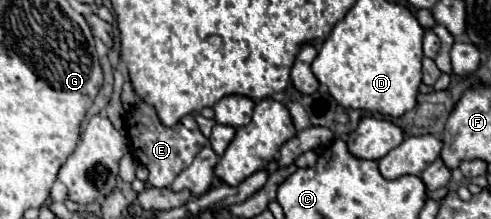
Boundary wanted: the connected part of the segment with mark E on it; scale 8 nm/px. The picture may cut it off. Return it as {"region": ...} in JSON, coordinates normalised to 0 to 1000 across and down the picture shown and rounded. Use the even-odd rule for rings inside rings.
{"region":[[[281,470],[265,516],[261,516],[261,626],[269,653],[269,708],[285,735],[285,753],[293,753],[305,799],[301,799],[301,836],[314,854],[346,854],[350,826],[358,817],[358,799],[367,781],[375,781],[391,726],[399,717],[399,699],[420,662],[420,626],[407,607],[399,553],[391,525],[371,534],[354,580],[334,580],[318,525],[318,507],[297,479],[297,470]]]}

